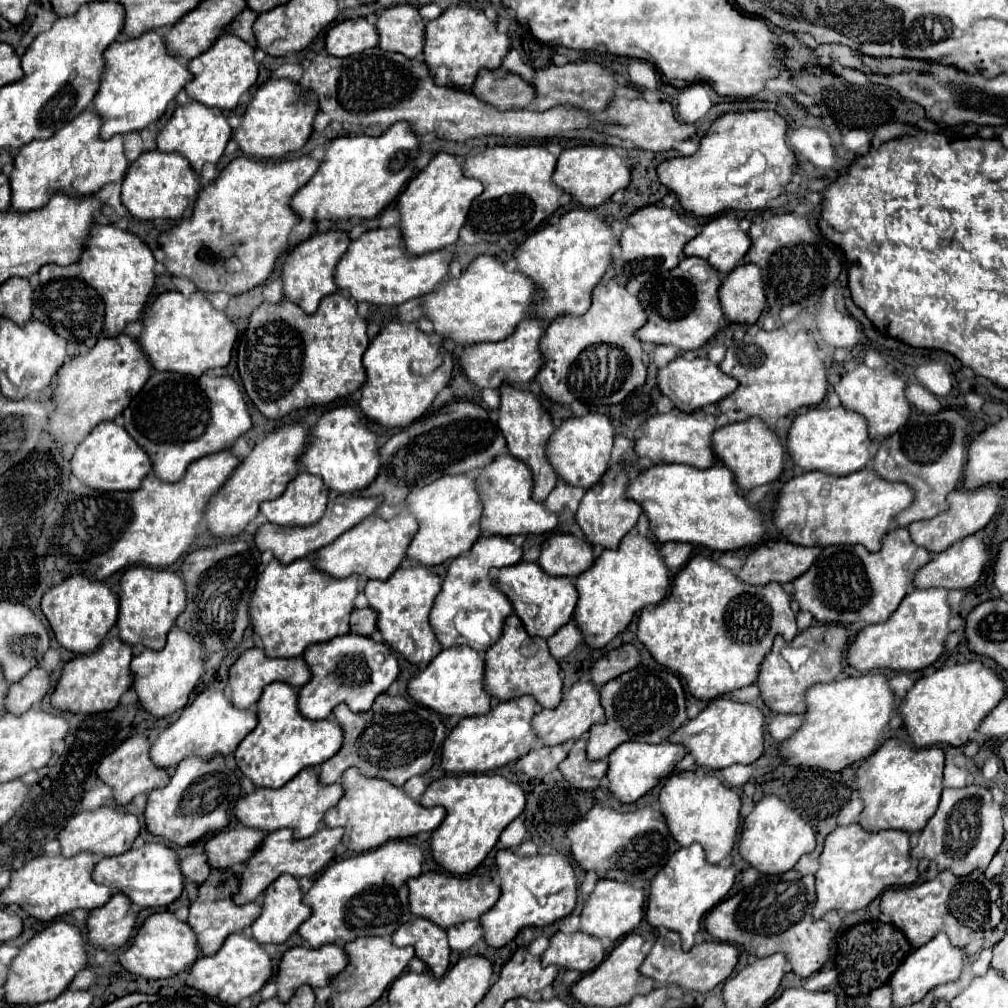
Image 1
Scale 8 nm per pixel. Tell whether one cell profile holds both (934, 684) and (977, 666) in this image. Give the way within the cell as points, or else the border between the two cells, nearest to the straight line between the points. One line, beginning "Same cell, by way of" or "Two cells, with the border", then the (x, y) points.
Same cell, by way of (961, 669)

